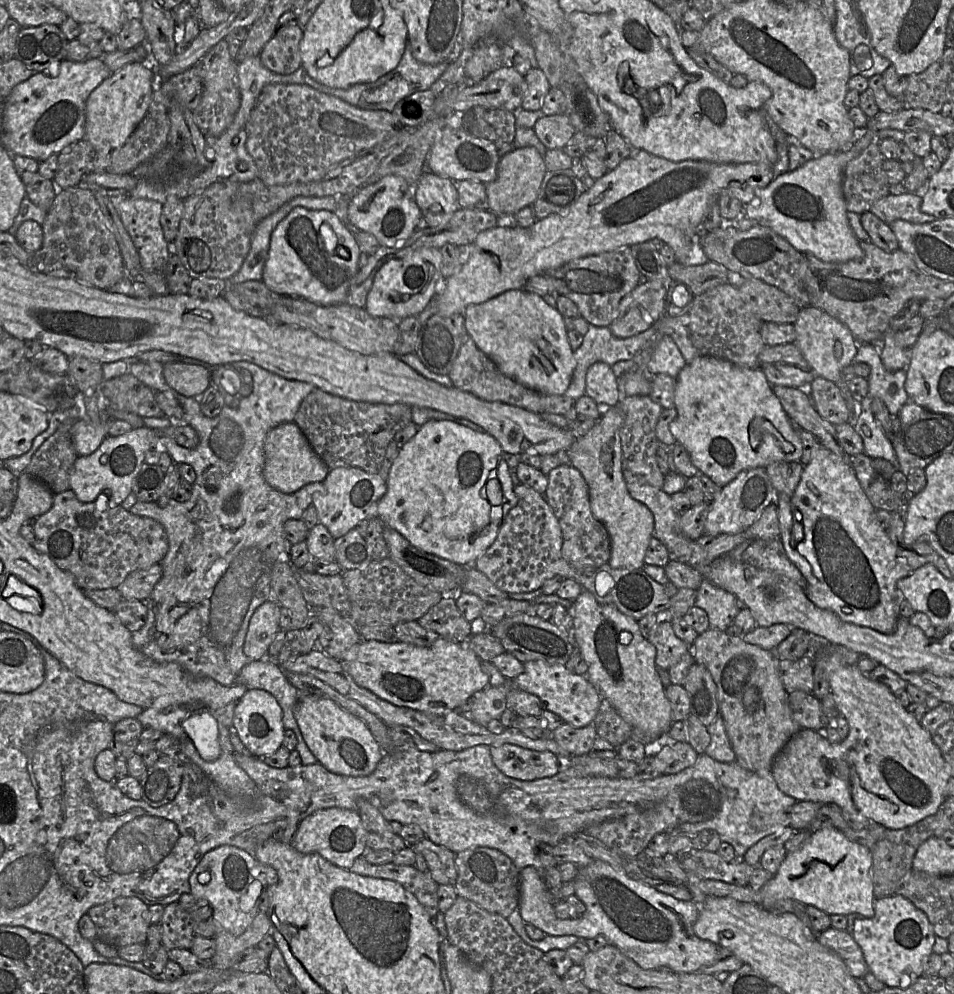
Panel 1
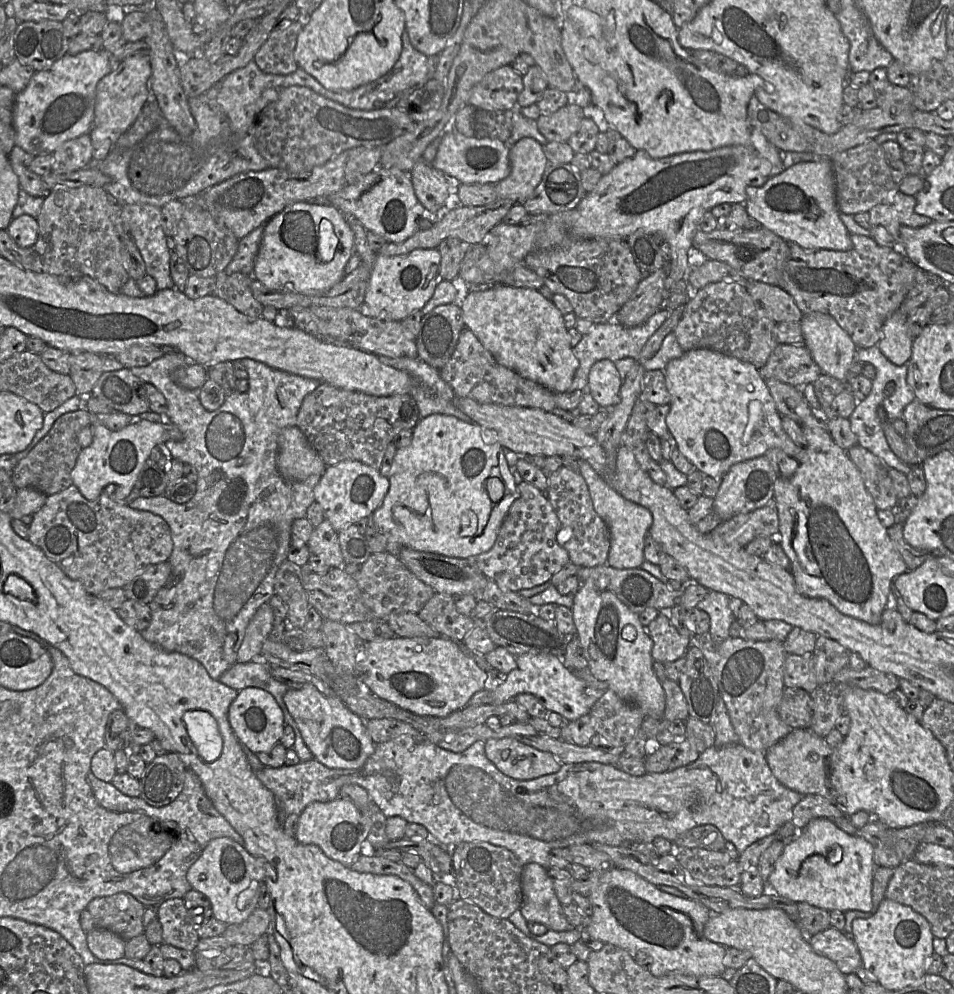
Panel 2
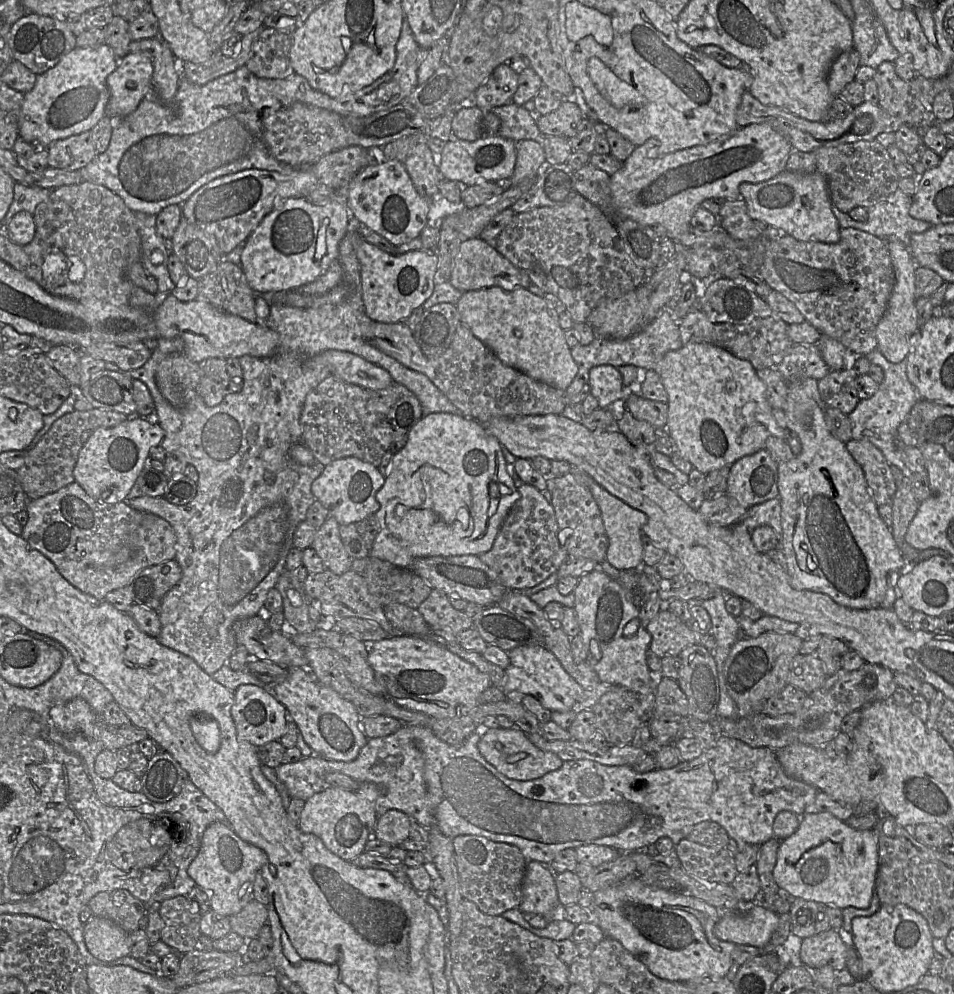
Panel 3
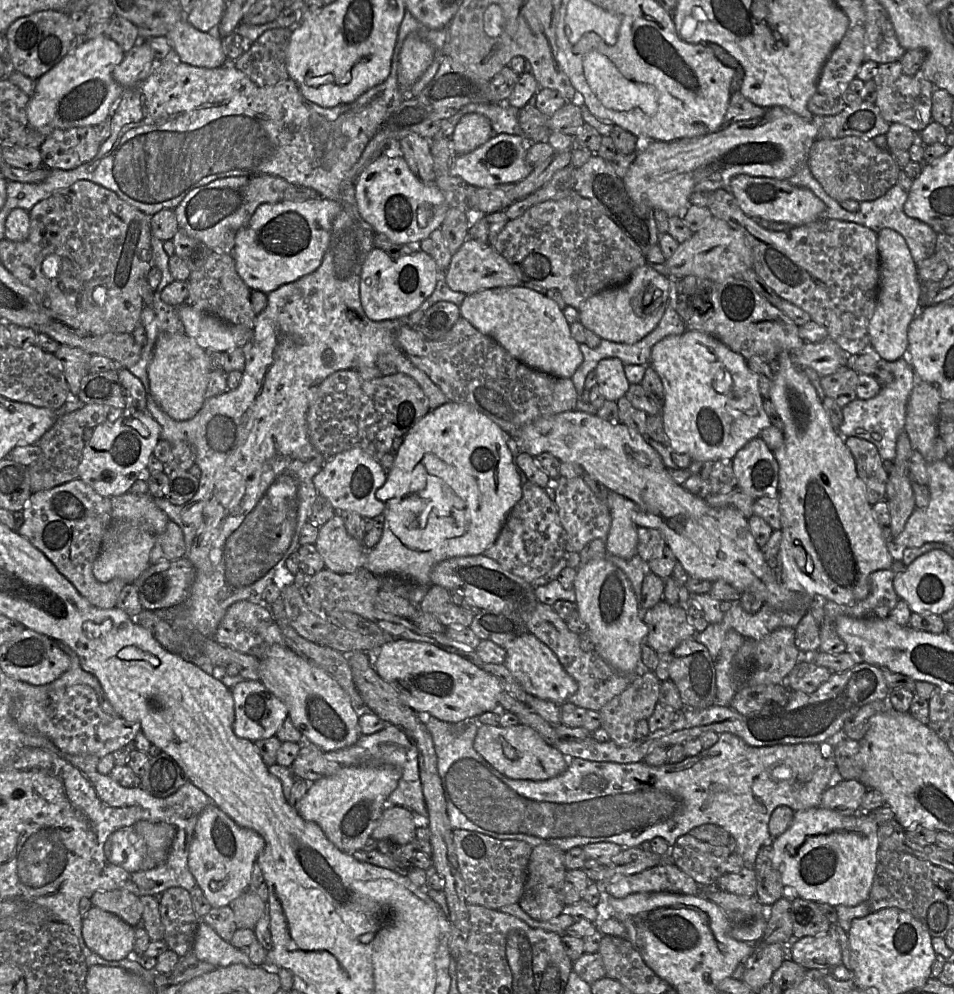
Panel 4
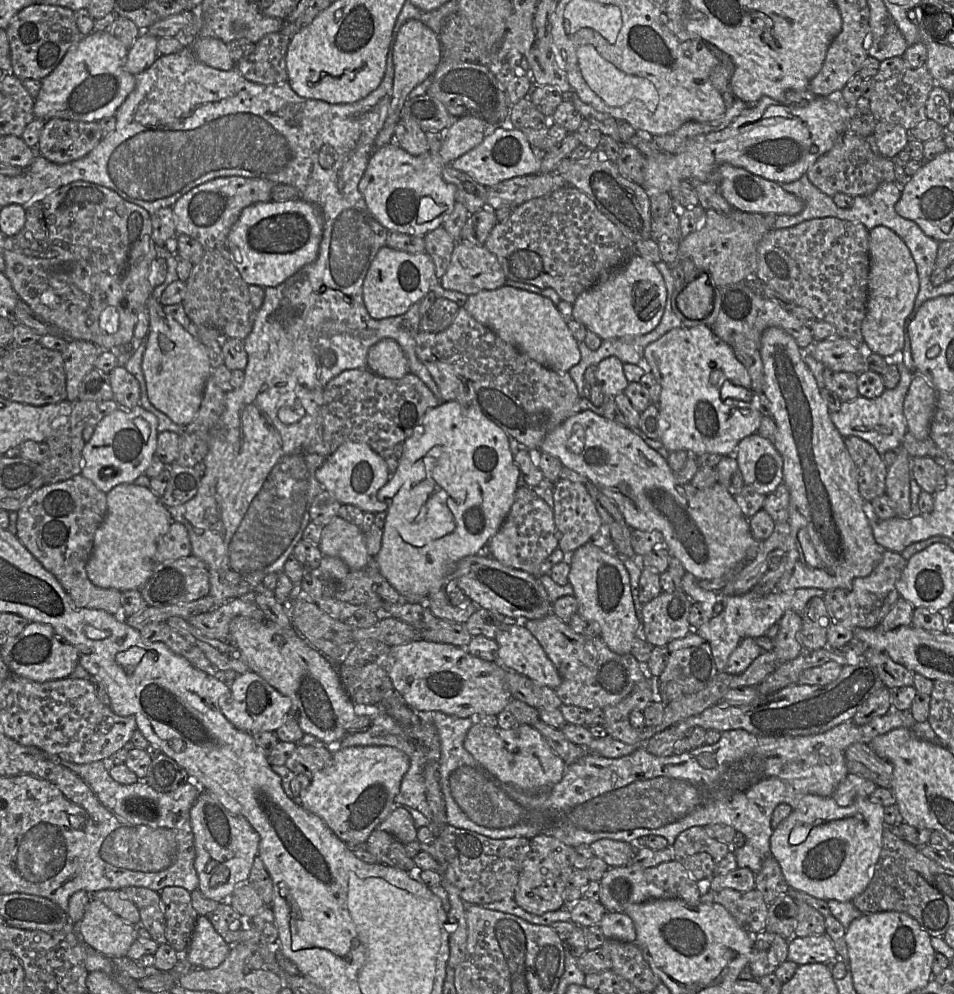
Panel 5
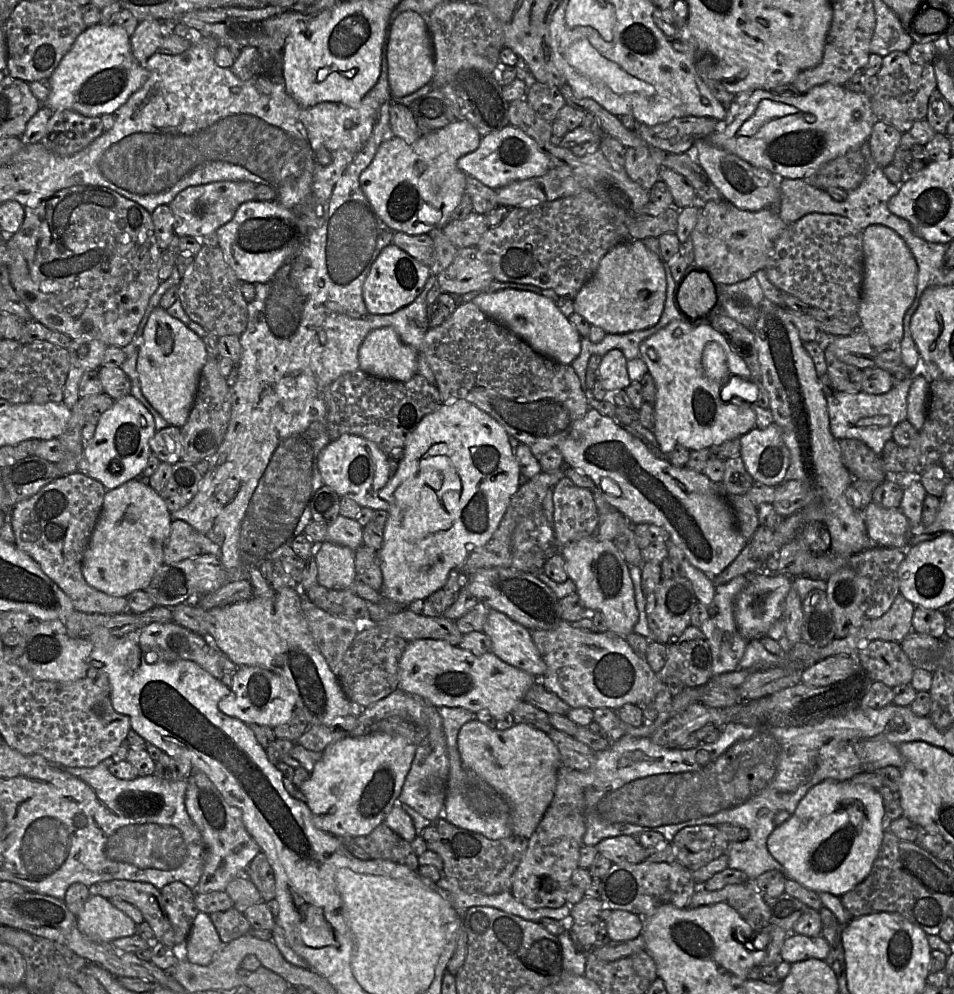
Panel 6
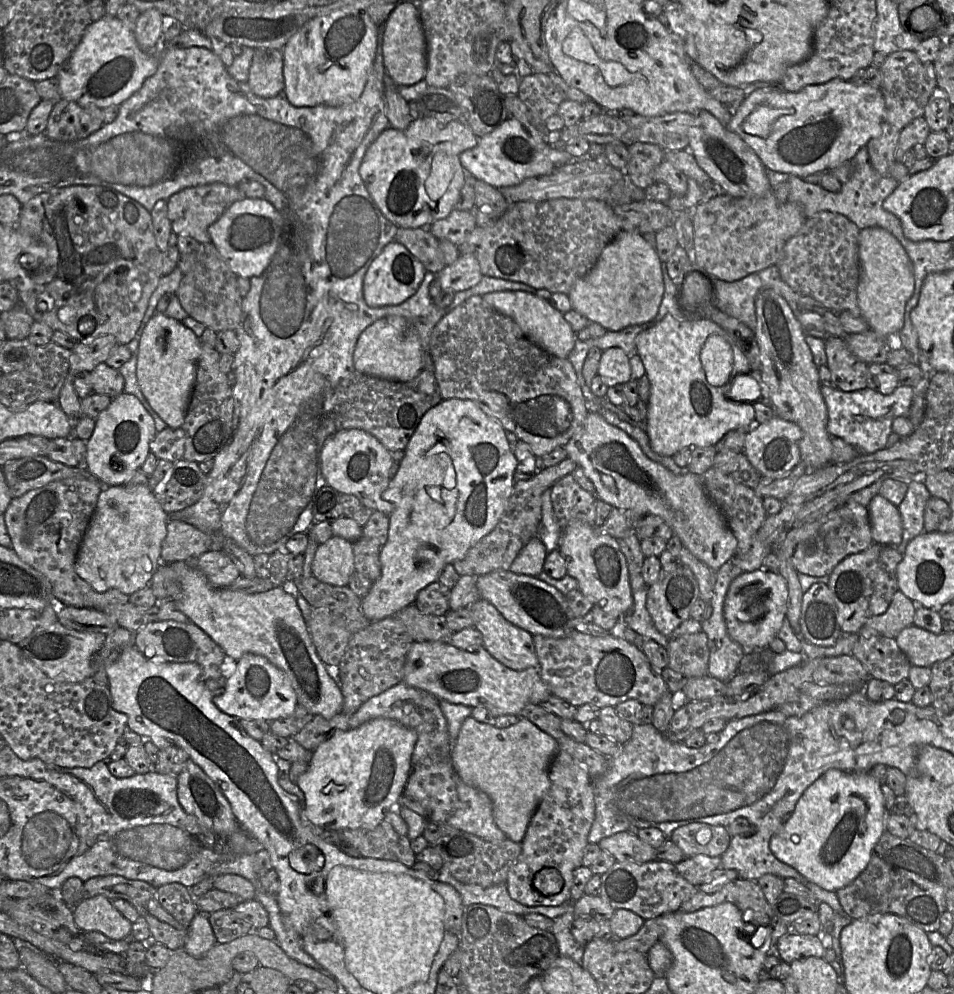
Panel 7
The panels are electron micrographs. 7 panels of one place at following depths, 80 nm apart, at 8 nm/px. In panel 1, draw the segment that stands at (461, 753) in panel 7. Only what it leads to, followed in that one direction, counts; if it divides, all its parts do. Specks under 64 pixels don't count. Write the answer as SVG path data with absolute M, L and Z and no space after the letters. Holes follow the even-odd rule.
M513 744L490 746L494 765L506 776L522 781L548 778L560 771L558 757L550 751L536 751Z

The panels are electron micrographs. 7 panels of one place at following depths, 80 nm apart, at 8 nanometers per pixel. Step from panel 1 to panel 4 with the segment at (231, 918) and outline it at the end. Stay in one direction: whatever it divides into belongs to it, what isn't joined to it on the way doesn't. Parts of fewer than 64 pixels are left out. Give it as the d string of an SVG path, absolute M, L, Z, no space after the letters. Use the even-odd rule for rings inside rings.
M213 803L201 812L190 847L188 867L213 908L229 906L249 889L253 866L264 848L265 841L260 834L239 826Z

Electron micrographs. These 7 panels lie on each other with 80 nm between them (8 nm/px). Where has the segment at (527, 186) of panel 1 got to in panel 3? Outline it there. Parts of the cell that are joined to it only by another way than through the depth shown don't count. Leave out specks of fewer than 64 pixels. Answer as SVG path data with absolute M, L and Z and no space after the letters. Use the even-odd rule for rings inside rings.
M522 140L522 141L517 142L516 143L516 164L514 167L514 172L511 178L508 180L508 182L502 182L502 183L506 183L507 186L517 185L526 179L536 177L539 168L545 161L546 161L545 152L541 143L535 140Z

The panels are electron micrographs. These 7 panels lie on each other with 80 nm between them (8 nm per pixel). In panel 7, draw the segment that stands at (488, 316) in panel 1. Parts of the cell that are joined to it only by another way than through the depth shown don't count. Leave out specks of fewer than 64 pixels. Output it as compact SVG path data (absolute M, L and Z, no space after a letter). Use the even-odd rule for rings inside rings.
M499 291L481 297L494 310L512 318L526 337L546 352L559 358L569 357L575 346L577 333L564 319L563 314L555 309L547 299L524 291Z

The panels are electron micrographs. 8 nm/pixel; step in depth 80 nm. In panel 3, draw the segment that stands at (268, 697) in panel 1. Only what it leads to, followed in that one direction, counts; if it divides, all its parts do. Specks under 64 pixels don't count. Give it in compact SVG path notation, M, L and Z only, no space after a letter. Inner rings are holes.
M243 684L234 691L234 695L235 701L231 714L237 735L241 740L245 740L255 747L280 740L288 725L287 709L273 696L273 692L260 686Z

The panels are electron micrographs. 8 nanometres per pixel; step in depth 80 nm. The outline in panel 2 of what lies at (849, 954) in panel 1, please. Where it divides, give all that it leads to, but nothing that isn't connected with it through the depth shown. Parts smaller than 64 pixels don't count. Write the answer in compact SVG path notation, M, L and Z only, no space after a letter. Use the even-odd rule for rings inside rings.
M833 927L808 939L813 951L832 960L844 975L853 974L862 966L862 958L853 939Z

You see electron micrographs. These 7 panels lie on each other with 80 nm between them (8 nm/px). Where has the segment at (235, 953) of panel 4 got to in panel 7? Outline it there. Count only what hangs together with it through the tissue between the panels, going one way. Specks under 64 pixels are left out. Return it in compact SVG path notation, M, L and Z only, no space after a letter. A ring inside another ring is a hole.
M200 911L192 920L183 949L194 958L203 957L217 940L209 922L208 914Z

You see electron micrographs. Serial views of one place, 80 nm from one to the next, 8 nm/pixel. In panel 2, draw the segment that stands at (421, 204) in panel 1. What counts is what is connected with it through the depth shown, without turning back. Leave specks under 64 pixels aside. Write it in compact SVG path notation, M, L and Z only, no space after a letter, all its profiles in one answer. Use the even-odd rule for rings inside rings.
M419 159L409 172L415 195L427 211L436 212L449 195L448 177L432 164Z

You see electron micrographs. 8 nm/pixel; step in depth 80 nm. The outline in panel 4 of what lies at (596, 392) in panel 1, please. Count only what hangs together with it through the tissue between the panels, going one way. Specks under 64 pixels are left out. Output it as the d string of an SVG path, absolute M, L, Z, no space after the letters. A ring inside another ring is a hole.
M619 358L601 359L596 368L596 382L605 400L617 402L629 389L624 363Z

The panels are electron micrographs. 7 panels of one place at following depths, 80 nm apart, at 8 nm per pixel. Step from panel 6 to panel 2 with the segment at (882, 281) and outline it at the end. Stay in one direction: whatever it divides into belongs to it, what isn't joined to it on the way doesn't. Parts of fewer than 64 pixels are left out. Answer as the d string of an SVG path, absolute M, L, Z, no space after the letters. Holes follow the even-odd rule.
M896 310L884 323L882 338L878 342L882 354L897 366L907 364L911 357L913 338L907 327L908 317Z

